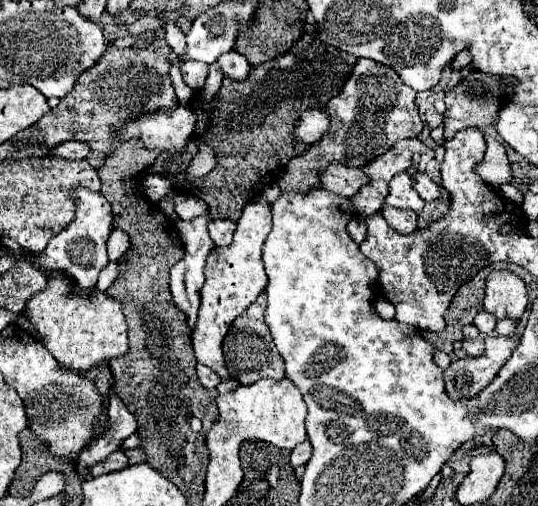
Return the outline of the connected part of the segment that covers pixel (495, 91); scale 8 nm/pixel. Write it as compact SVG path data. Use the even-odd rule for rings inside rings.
M472 71L466 81L458 83L445 95L444 141L452 139L460 129L494 125L496 123L496 111L502 105L504 93L506 93L506 85L504 83L500 83L498 79L492 79L488 75L480 75L480 73ZM467 81L476 83L468 83Z

